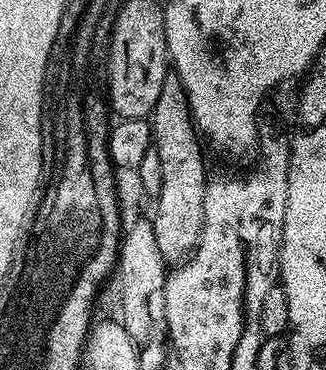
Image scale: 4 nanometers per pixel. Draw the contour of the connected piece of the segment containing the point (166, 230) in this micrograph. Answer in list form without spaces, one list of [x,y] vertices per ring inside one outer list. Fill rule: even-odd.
[[[177,76],[166,78],[149,120],[153,143],[161,158],[161,187],[157,194],[159,206],[155,209],[155,217],[153,216],[157,245],[167,263],[182,263],[199,246],[205,219],[205,187],[209,172],[207,173],[207,165],[203,162],[205,145],[199,130],[195,128],[189,99]]]

